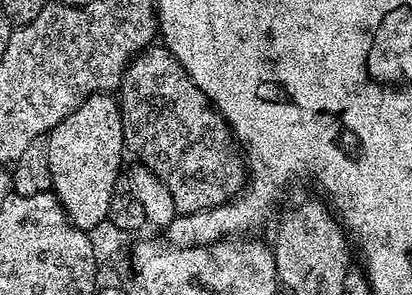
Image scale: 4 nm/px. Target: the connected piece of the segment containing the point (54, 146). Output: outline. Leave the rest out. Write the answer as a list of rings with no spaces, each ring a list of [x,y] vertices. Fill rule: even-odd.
[[[111,93],[90,96],[46,137],[50,152],[51,193],[56,195],[68,219],[77,228],[95,231],[95,226],[105,225],[110,212],[110,196],[114,196],[114,184],[122,176],[120,165],[126,159],[119,101]]]

